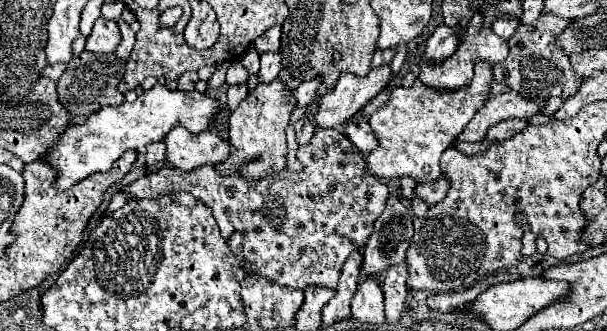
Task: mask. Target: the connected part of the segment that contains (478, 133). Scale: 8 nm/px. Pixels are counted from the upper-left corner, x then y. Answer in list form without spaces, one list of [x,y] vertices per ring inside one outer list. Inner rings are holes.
[[[492,81],[492,95],[486,101],[486,105],[480,109],[480,113],[474,115],[474,119],[466,125],[466,129],[458,135],[460,141],[482,141],[486,131],[506,119],[528,119],[544,109],[546,101],[532,101],[526,97],[520,97],[520,93],[508,89],[506,85],[500,85],[498,81]]]

